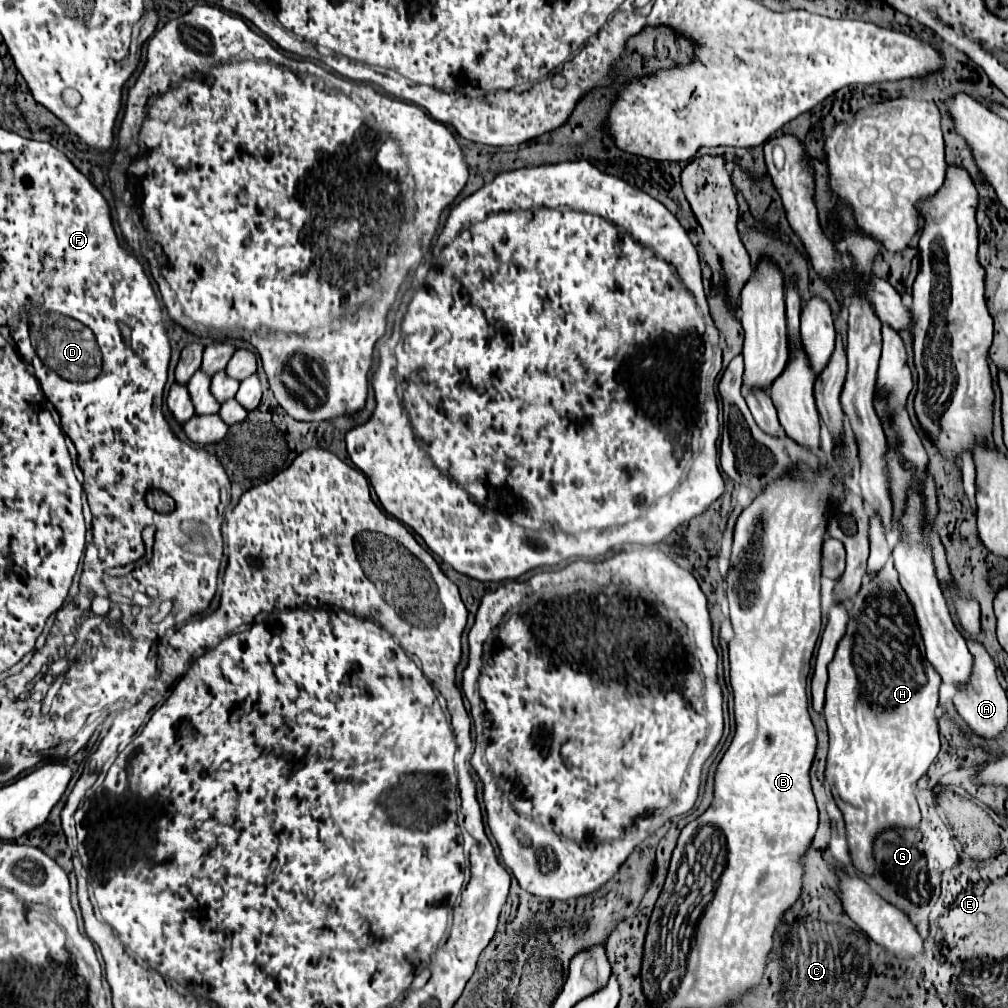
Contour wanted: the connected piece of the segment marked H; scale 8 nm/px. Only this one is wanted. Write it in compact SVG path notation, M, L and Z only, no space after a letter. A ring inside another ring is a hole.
M889 562L879 572L875 572L873 576L865 574L865 582L863 582L861 590L855 594L853 606L849 610L849 624L847 624L845 636L837 644L835 658L829 664L829 682L827 682L827 692L825 692L827 698L825 698L825 710L823 710L825 720L827 720L827 728L829 728L829 756L827 756L825 778L831 784L831 794L833 794L835 802L837 802L837 806L843 812L843 818L845 818L845 836L847 836L847 842L849 842L851 860L863 874L877 872L877 866L873 864L873 858L871 858L871 848L873 848L873 840L877 836L877 830L885 830L887 826L917 826L919 820L921 820L919 806L917 806L917 800L915 800L915 784L927 772L927 768L931 766L931 762L935 760L935 756L939 752L939 726L937 726L939 684L941 684L941 676L937 674L933 664L925 658L925 646L923 646L923 638L921 638L917 620L915 620L913 604L909 602L905 590L899 584L899 576L897 576L895 566Z

